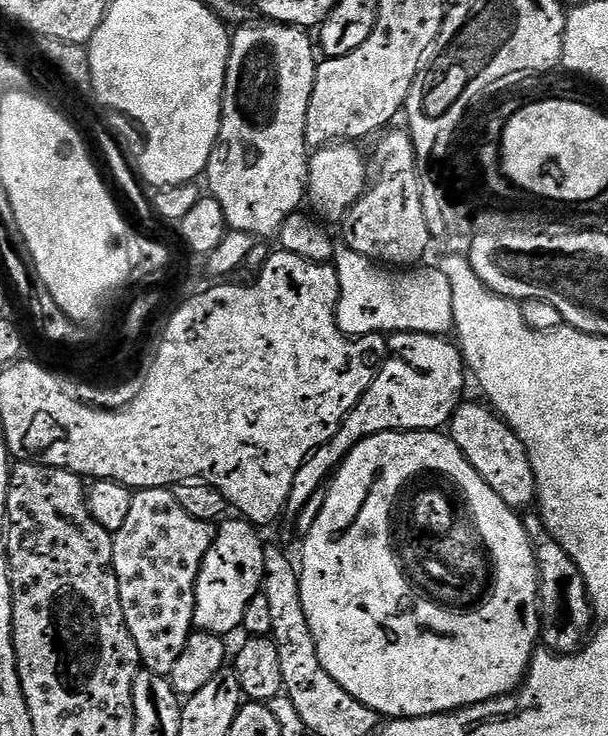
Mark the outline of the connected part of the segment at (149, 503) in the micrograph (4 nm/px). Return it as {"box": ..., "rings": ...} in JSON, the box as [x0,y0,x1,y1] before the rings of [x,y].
{"box":[112,488,217,676],"rings":[[[142,488],[133,491],[130,511],[122,530],[112,538],[118,594],[130,638],[138,646],[140,663],[147,671],[166,676],[194,631],[194,590],[198,570],[216,537],[217,525],[186,514],[175,491]]]}

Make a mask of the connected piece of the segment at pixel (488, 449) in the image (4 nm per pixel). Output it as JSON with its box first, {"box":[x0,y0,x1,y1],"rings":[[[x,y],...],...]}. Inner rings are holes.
{"box":[446,403,536,510],"rings":[[[461,403],[446,425],[447,435],[452,437],[454,446],[462,450],[466,462],[478,470],[482,482],[486,482],[506,506],[513,510],[531,509],[536,499],[536,475],[532,473],[528,451],[505,420],[501,420],[487,403],[479,403]]]}

